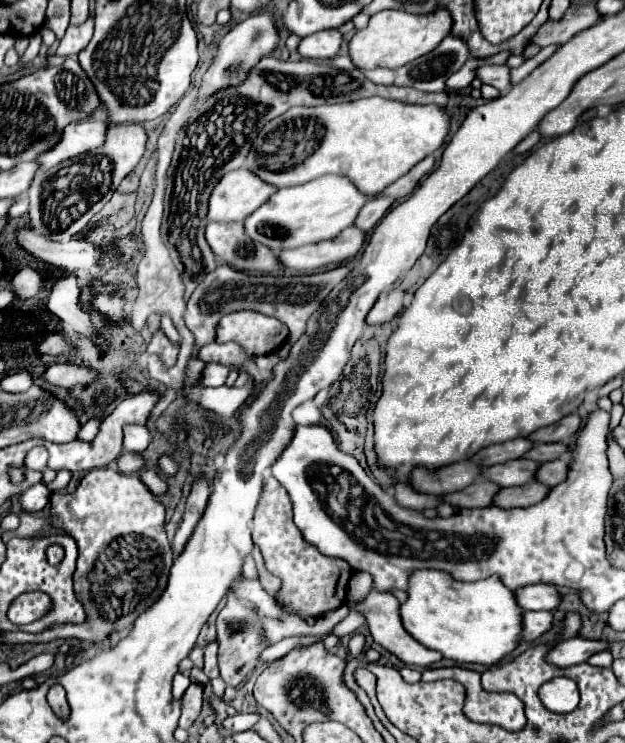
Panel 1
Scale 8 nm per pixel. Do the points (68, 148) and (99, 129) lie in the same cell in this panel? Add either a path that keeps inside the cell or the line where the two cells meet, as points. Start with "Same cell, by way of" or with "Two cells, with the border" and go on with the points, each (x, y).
Same cell, by way of (83, 138)

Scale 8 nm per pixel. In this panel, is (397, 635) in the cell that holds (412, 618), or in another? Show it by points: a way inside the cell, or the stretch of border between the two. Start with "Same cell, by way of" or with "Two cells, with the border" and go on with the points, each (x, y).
Two cells, with the border (401, 604), (400, 613), (405, 630), (415, 640), (421, 642), (423, 646), (440, 652), (444, 657)

